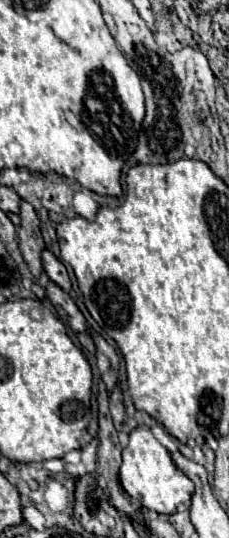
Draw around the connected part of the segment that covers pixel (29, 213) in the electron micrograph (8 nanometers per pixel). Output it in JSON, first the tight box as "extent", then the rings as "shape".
{"extent":[17,201,45,277],"shape":[[[21,201],[21,225],[17,227],[17,235],[19,235],[19,251],[29,267],[29,271],[39,277],[43,271],[41,265],[41,249],[45,247],[45,241],[41,237],[39,231],[39,217],[33,211],[33,207],[27,201]]]}

